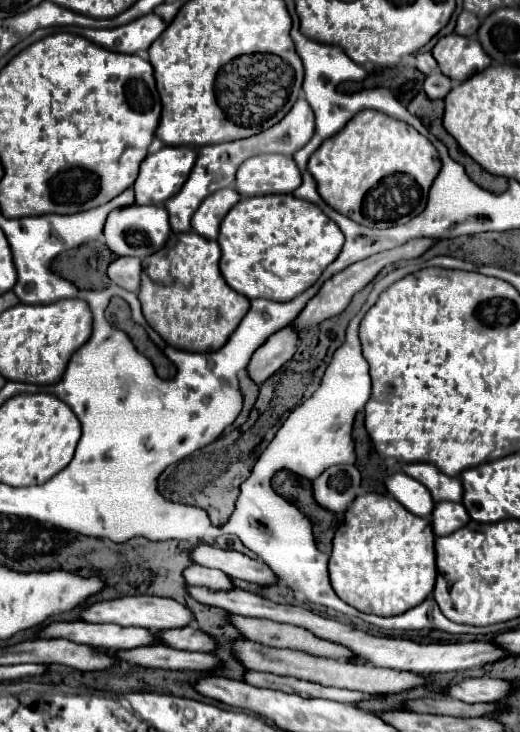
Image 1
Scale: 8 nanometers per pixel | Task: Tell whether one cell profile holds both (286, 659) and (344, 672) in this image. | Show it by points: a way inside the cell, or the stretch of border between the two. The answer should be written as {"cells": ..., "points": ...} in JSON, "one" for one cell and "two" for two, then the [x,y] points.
{"cells":"one","points":[[315,668]]}

